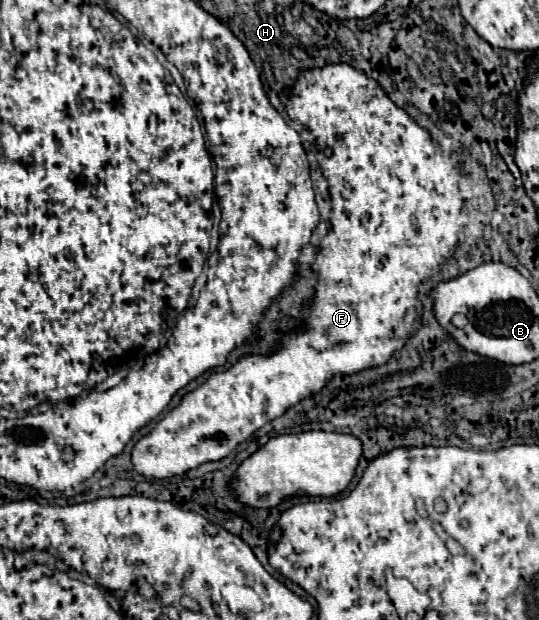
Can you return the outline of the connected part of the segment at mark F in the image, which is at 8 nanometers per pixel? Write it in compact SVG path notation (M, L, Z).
M328 64L324 68L316 68L316 70L306 70L306 72L300 72L298 76L298 84L292 88L290 92L290 102L286 106L290 118L294 124L298 126L306 126L312 134L314 134L314 146L318 150L318 158L320 158L320 166L322 166L322 172L328 180L328 188L330 188L330 198L332 198L332 214L334 214L334 220L332 220L332 230L328 232L328 236L322 238L320 242L320 252L314 260L314 270L318 272L318 286L316 286L316 296L314 296L314 302L312 302L312 308L304 314L306 316L306 322L308 322L308 330L304 332L292 332L288 336L282 338L282 344L278 348L278 352L274 352L274 356L248 356L248 358L242 358L238 364L234 364L230 370L226 372L216 372L212 374L200 388L196 388L194 392L188 392L180 406L176 406L174 410L170 410L156 426L154 430L140 438L138 444L134 446L132 450L132 464L136 468L136 472L144 474L144 476L150 476L150 478L170 478L170 476L176 476L176 474L184 474L192 468L198 468L200 464L204 462L214 462L214 460L222 460L226 458L240 442L244 442L246 438L250 438L258 428L262 428L266 422L282 416L286 412L286 408L290 408L292 404L300 402L302 398L306 398L308 394L314 394L318 392L322 386L326 386L328 378L334 376L334 374L354 374L354 372L360 372L364 368L370 368L370 366L380 366L384 362L388 362L388 358L392 356L394 350L400 350L406 340L418 330L420 322L418 320L406 320L406 316L412 312L412 310L420 310L420 302L416 298L416 290L418 290L418 284L428 278L434 270L438 270L438 266L454 252L454 246L458 242L458 234L462 232L462 224L460 224L460 210L462 210L462 188L458 184L458 176L460 176L460 168L452 164L452 158L450 158L450 152L448 150L440 150L436 142L430 140L428 132L424 128L420 128L402 108L398 108L384 92L382 88L372 80L368 78L366 74L354 70L352 66L348 64Z

